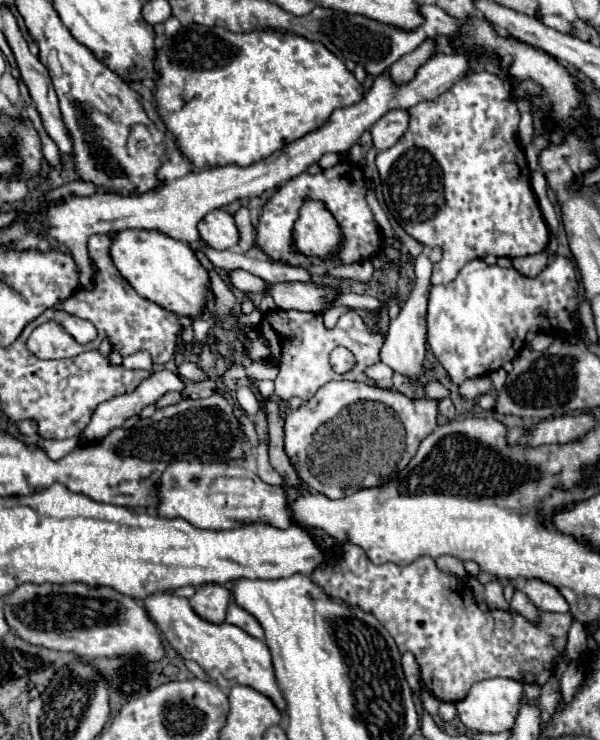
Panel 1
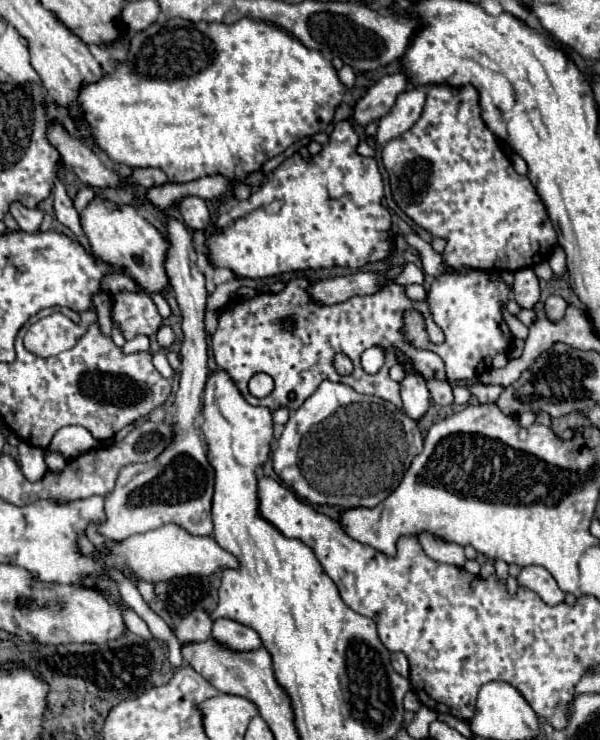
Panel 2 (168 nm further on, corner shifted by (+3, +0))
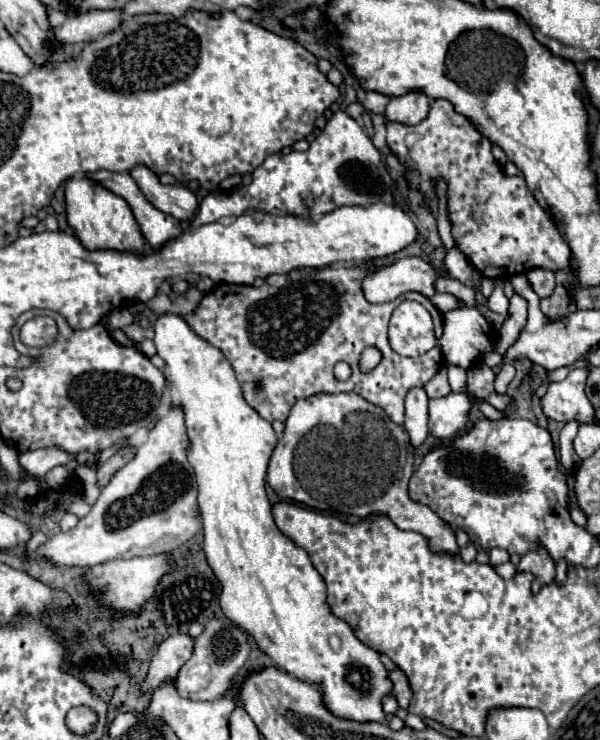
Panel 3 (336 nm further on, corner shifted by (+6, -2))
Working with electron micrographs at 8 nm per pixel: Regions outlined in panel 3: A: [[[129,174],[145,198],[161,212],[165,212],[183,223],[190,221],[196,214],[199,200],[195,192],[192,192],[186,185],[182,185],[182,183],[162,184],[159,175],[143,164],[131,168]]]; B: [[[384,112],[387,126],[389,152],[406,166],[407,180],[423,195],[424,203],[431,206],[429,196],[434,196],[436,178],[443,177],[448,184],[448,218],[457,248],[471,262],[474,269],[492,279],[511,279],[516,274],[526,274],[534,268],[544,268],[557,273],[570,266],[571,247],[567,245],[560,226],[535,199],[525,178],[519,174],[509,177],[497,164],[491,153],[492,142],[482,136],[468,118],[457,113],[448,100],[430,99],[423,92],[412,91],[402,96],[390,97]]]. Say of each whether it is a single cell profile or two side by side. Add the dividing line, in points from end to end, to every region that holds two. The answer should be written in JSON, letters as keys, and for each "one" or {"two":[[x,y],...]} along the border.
{"A":"one","B":{"two":[[430,99],[428,113],[417,124],[386,121]]}}

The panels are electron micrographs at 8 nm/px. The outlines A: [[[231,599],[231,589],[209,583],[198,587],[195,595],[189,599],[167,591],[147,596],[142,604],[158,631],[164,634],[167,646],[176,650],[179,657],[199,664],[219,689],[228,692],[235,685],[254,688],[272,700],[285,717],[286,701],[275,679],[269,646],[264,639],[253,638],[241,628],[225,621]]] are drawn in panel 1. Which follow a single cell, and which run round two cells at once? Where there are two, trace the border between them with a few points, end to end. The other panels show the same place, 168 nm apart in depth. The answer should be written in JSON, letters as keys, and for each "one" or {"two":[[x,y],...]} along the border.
{"A":{"two":[[189,599],[190,607],[204,619],[217,624],[225,621]]}}

